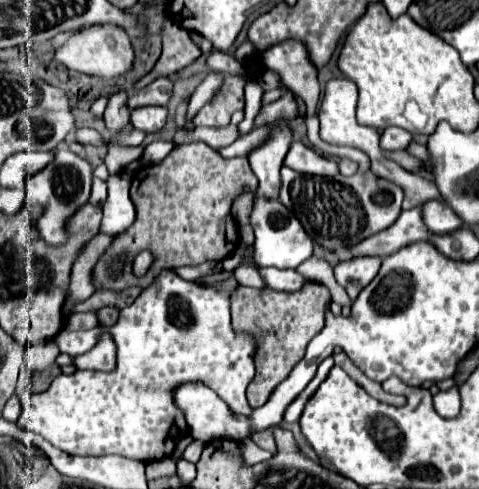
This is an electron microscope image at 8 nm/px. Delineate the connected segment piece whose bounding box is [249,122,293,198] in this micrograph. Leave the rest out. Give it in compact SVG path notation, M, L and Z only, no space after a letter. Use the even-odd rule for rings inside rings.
M279 122L271 126L271 134L267 140L249 152L249 164L255 176L259 178L257 196L265 198L277 198L281 180L279 180L279 168L283 166L285 154L293 142L293 132L287 124Z

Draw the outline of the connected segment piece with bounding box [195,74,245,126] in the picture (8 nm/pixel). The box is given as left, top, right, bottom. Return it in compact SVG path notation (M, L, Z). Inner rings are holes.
M227 74L217 94L197 112L195 118L205 118L205 126L227 126L233 112L245 108L243 86L245 78Z

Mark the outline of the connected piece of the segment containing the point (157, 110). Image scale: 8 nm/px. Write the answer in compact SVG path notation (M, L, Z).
M145 106L145 108L137 108L131 114L131 124L137 130L143 132L157 132L165 126L165 118L167 118L167 108L161 106Z

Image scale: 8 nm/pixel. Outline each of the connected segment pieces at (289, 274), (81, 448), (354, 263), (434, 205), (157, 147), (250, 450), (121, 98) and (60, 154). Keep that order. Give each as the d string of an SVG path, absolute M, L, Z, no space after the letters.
M261 268L259 270L265 284L275 290L283 292L299 292L303 284L307 284L307 278L303 278L297 270L275 270L275 268Z
M171 270L161 272L155 282L141 292L141 296L127 306L117 326L97 326L91 330L79 330L69 332L63 330L55 336L55 344L59 352L65 352L69 356L79 356L89 352L93 344L103 334L111 334L113 342L117 346L117 368L113 372L97 372L97 370L77 370L71 376L57 376L51 386L45 392L27 392L21 394L23 412L19 418L19 426L25 430L31 430L35 434L41 434L47 438L53 446L73 454L73 456L105 456L105 454L117 454L117 456L129 456L141 462L155 462L169 458L173 452L165 450L165 444L175 438L187 436L187 422L185 414L177 408L173 392L181 384L189 382L201 382L217 392L221 400L227 402L227 406L237 416L251 416L253 408L247 402L247 386L251 384L255 376L255 354L259 342L255 336L249 336L245 332L237 334L231 326L231 298L233 290L217 290L211 286L199 286L195 282L187 282Z
M353 258L351 262L335 266L335 278L347 290L349 298L355 300L359 292L377 276L379 266L381 258Z
M431 200L423 204L423 220L427 228L439 236L453 234L459 228L463 228L463 220L453 212L453 208L449 208L439 200Z
M157 140L157 142L151 142L149 146L145 146L145 152L141 156L141 164L157 164L161 162L171 150L173 150L173 142L165 142L165 140Z
M245 438L241 442L241 450L243 450L243 460L247 466L253 466L253 464L259 464L259 462L265 462L271 458L271 452L267 450L261 450L253 440Z
M117 92L109 98L103 120L105 120L107 130L111 130L113 134L117 134L119 130L123 130L129 124L129 112L125 110L127 108L125 102L127 102L127 92Z
M57 150L57 158L49 164L49 168L27 178L27 198L35 200L43 208L43 214L37 218L37 234L49 246L59 248L67 242L69 238L67 222L81 206L89 202L91 180L93 180L93 166L85 158L69 150Z

